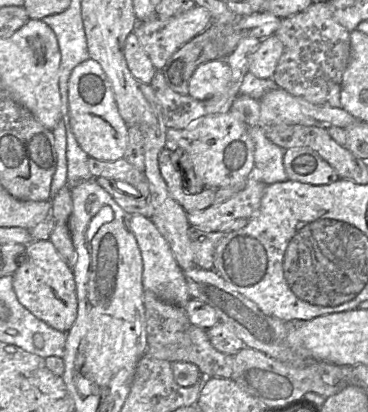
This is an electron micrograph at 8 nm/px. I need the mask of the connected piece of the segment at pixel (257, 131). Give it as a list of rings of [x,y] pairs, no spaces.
[[[247,127],[254,146],[254,166],[250,179],[270,185],[288,180],[283,165],[284,149],[272,143],[259,127]]]

